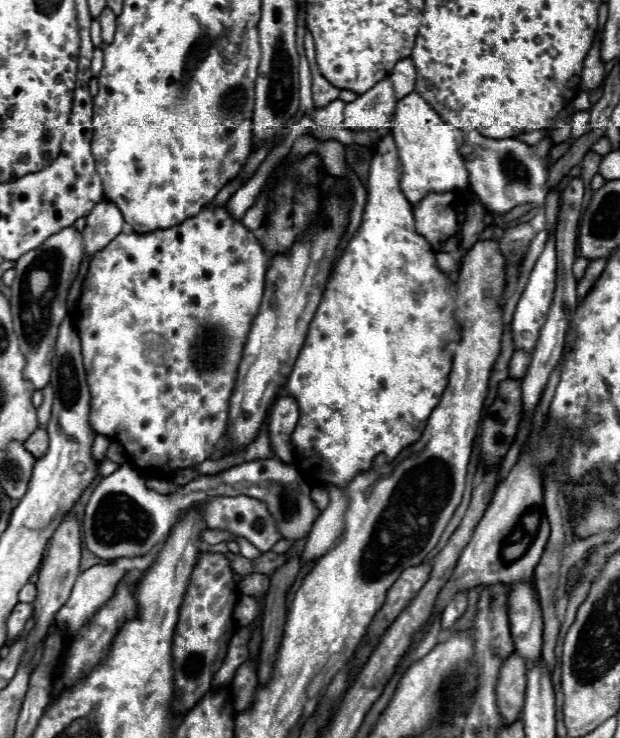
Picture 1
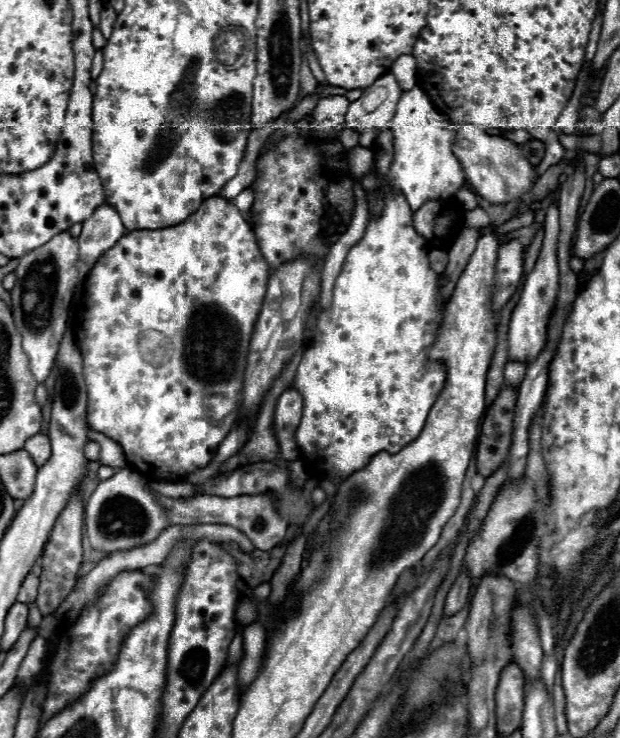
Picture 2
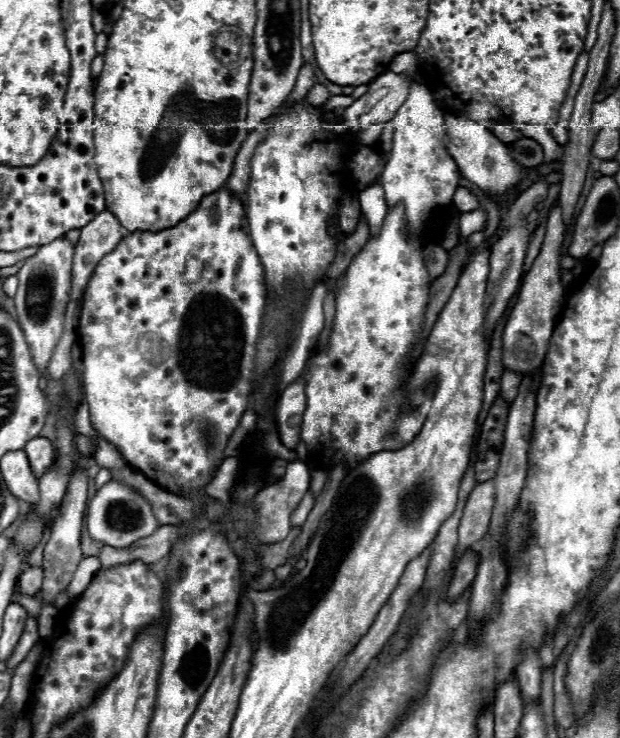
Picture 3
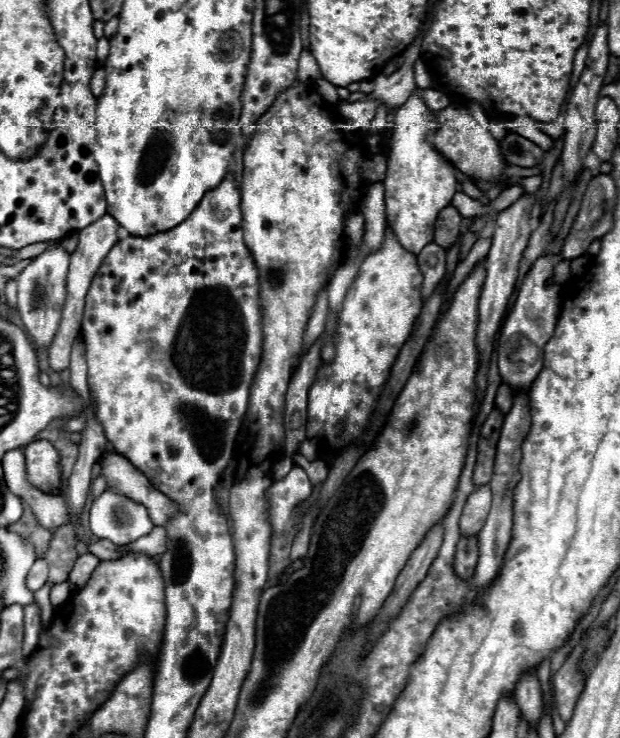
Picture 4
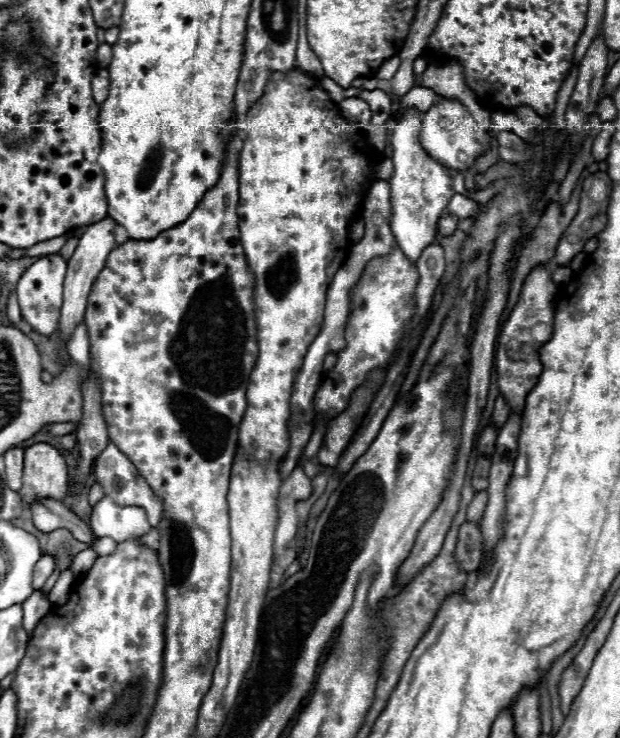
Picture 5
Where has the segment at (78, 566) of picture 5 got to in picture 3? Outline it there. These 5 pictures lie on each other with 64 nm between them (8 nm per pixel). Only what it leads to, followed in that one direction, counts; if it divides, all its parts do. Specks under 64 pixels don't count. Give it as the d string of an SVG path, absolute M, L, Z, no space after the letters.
M96 556L82 558L80 564L78 564L78 568L76 568L76 572L74 572L74 576L72 576L72 582L70 582L68 588L66 588L66 592L68 592L70 596L82 594L82 592L86 590L86 586L90 584L90 580L92 580L92 576L94 576L94 572L96 572L98 568L100 568L100 560L98 560Z

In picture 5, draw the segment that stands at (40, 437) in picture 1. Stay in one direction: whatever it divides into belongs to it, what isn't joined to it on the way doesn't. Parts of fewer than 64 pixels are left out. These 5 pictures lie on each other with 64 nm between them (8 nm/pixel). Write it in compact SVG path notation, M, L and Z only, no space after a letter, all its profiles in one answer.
M38 442L24 450L22 488L18 496L26 504L34 504L42 498L64 502L70 490L70 476L64 456L50 444Z

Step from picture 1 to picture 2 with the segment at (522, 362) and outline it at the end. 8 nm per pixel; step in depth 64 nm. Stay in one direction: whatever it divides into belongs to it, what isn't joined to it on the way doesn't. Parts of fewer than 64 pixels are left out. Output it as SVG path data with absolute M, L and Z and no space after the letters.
M508 362L506 368L504 368L504 382L506 386L514 386L518 388L522 378L526 374L526 366L524 364L518 364L518 362Z

